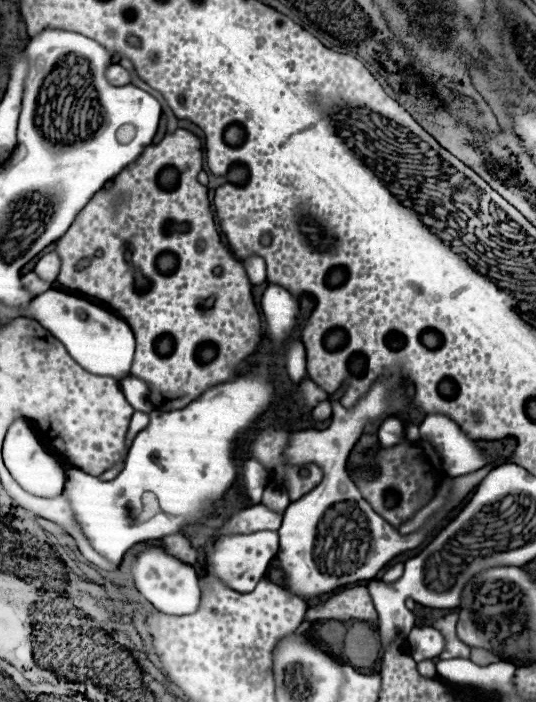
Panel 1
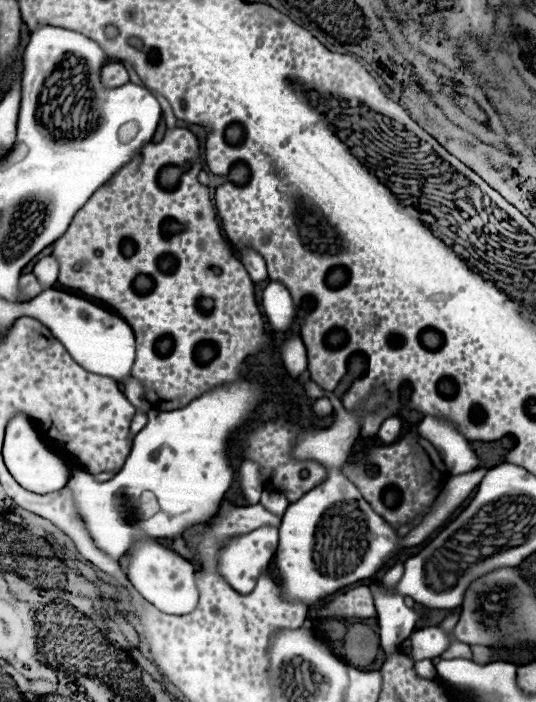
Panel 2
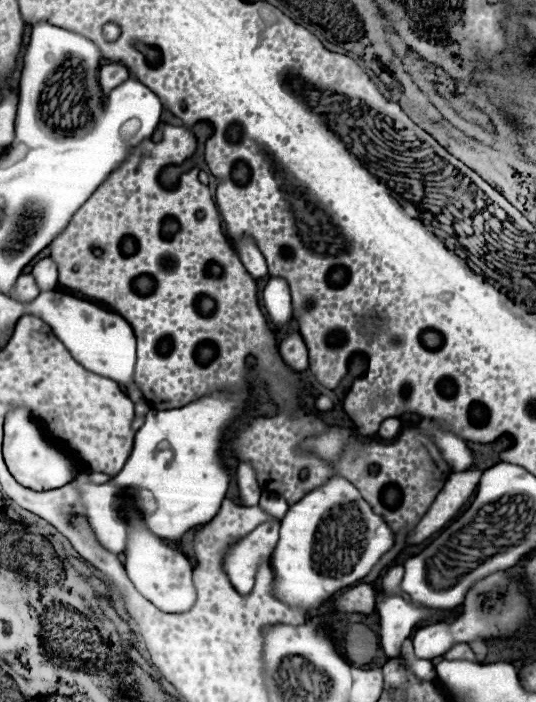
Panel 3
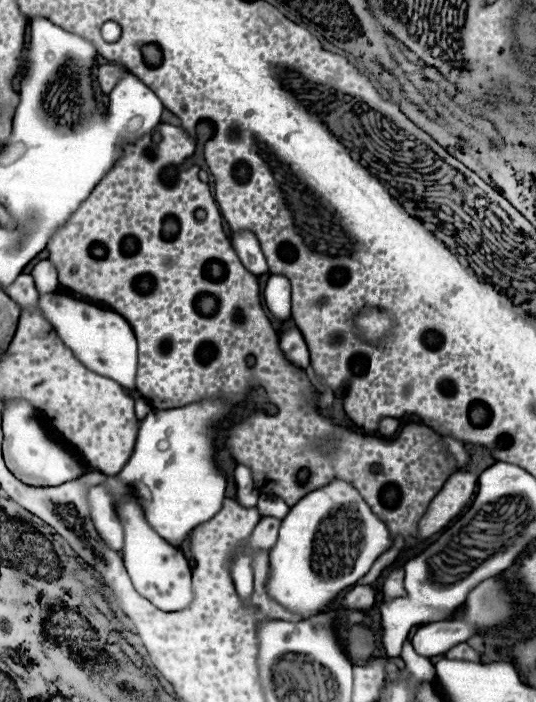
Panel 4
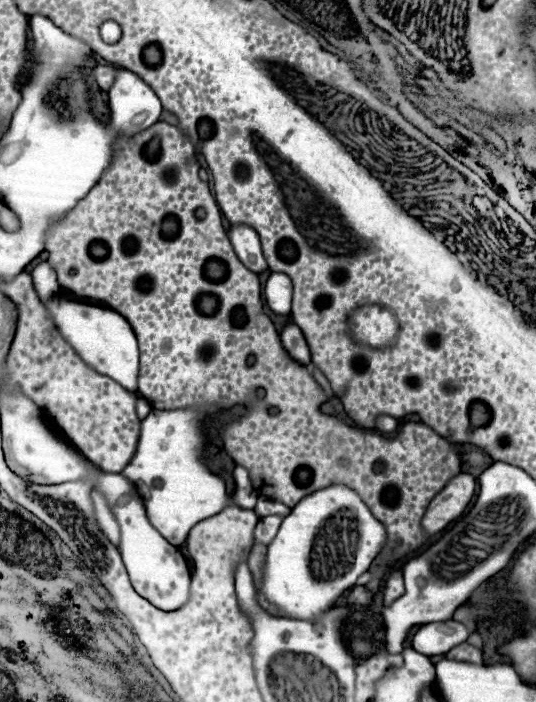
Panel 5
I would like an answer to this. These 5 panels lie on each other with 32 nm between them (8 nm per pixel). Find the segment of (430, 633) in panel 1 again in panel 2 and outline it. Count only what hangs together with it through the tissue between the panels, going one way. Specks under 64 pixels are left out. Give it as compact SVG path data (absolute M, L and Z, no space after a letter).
M420 628L410 634L412 642L412 658L426 660L436 658L444 652L444 630L440 628Z

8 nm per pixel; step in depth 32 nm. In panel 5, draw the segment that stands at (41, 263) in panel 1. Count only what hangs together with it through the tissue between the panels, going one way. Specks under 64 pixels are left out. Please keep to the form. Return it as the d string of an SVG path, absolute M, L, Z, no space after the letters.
M48 262L38 264L32 278L34 278L34 288L40 298L48 298L50 294L56 294L60 290L60 286L56 282L56 272L54 272L54 268L50 268Z

